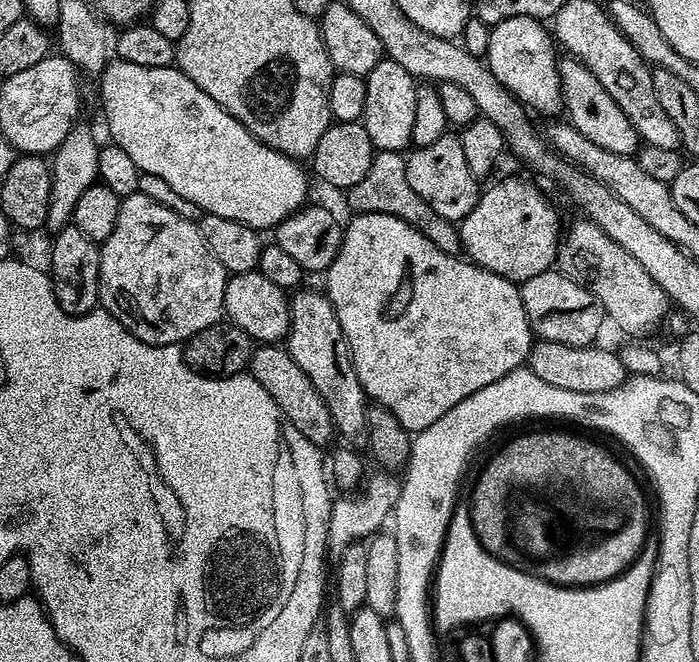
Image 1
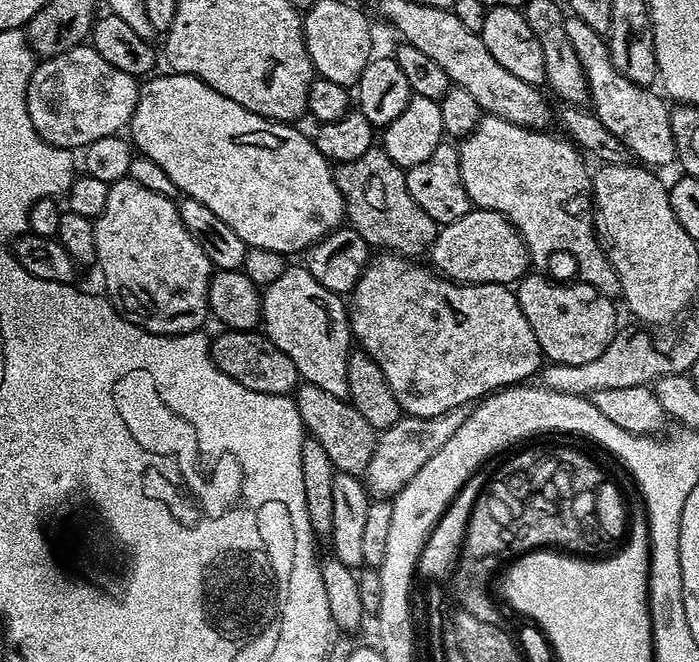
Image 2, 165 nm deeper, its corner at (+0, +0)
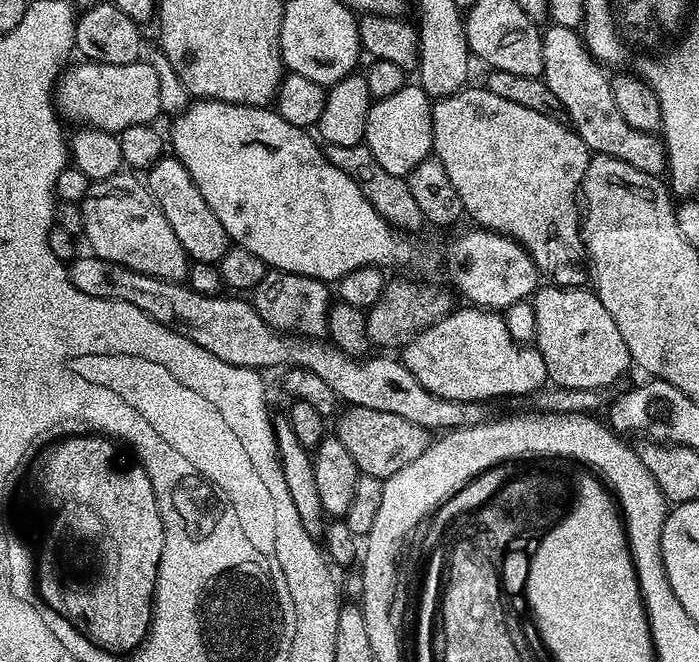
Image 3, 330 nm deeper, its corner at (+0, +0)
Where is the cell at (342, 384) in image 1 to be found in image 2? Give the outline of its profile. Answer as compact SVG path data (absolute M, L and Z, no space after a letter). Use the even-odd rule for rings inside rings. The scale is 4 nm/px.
M289 266L276 281L270 282L270 286L263 289L260 315L263 335L267 336L270 342L274 342L274 346L278 346L278 350L282 350L286 358L294 362L303 383L318 386L326 390L326 394L347 397L348 354L353 347L354 337L349 309L345 301L343 304L340 300L343 299L337 293L326 290L326 286L322 286L322 282L318 282L318 278L314 278L314 274L310 274L307 267Z

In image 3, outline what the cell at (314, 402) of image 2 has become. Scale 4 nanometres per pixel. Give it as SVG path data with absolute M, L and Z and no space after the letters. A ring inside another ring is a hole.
M349 407L348 412L339 413L340 421L336 424L335 439L350 450L356 467L365 476L390 478L402 466L414 462L430 445L430 436L427 431L414 422L406 422L406 418L398 418L398 414L386 414L382 410L366 410L365 408Z

